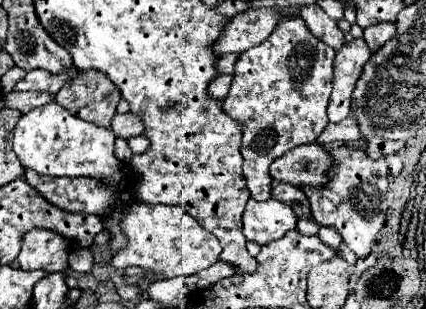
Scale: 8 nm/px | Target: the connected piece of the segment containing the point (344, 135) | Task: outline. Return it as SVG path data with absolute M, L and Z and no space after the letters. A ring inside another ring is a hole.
M353 114L347 116L347 120L343 120L341 124L329 124L329 126L325 128L325 132L317 138L317 142L321 142L321 144L335 142L335 140L341 140L341 142L361 140L359 124L357 124L357 118L355 118Z

